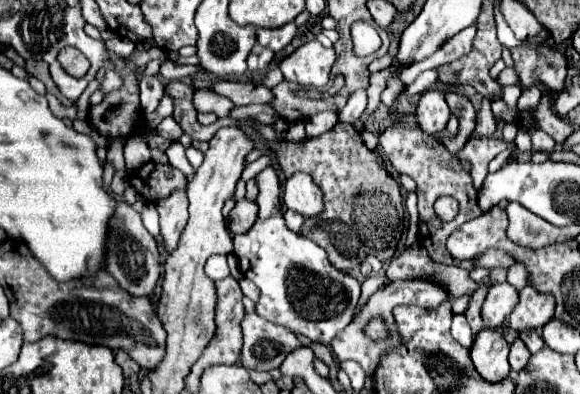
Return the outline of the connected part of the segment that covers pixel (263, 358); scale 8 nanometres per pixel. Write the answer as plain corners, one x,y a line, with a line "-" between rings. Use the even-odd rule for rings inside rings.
243,297
246,317
242,321
244,347
240,353
238,365
248,371
272,371
278,369
290,353
290,349
300,347
302,343
282,325
274,325
254,313
254,303

